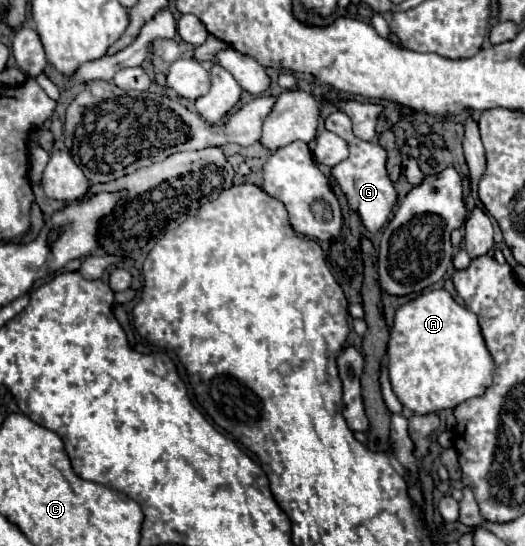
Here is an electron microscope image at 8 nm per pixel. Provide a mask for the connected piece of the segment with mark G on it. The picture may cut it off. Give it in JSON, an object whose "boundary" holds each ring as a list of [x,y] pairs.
{"boundary":[[[332,112],[326,118],[326,130],[334,132],[342,140],[346,140],[348,150],[350,150],[350,156],[346,160],[332,166],[334,180],[338,182],[342,194],[346,196],[350,210],[354,210],[360,216],[364,228],[368,232],[378,232],[388,222],[388,216],[396,204],[396,190],[394,190],[394,184],[390,182],[388,170],[386,170],[388,152],[376,142],[366,142],[366,140],[356,138],[352,134],[352,122],[344,112]]]}

